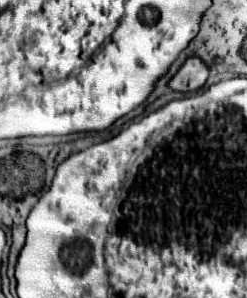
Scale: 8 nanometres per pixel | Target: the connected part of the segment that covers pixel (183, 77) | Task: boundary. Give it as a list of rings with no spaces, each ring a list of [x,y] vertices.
[[[189,57],[183,67],[177,71],[177,75],[171,79],[169,87],[181,93],[193,93],[199,91],[209,77],[209,67],[199,57]]]

